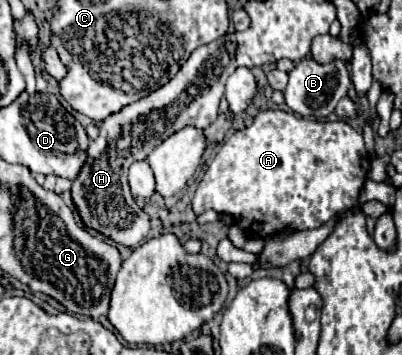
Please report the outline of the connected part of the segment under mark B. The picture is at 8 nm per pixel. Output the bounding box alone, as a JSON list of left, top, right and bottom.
[284,59,352,119]

